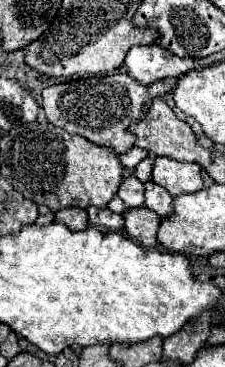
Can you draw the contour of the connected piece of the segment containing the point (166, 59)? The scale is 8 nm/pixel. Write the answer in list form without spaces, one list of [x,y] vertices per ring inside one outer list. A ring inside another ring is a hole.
[[[159,44],[133,46],[125,58],[127,74],[149,86],[163,78],[175,78],[193,68],[193,58],[179,58]]]

